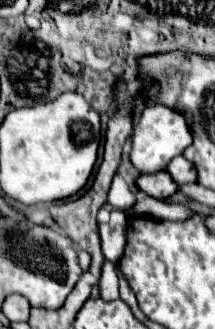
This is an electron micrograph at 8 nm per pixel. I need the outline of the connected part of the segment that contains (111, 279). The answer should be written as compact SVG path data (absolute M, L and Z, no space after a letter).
M104 262L102 266L102 278L100 278L100 292L104 300L116 300L118 298L118 276L112 262Z

